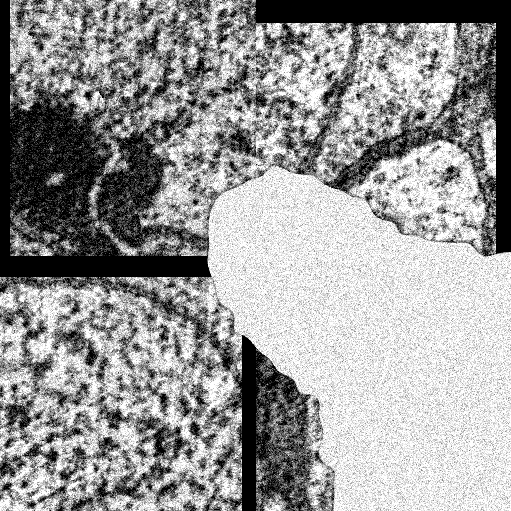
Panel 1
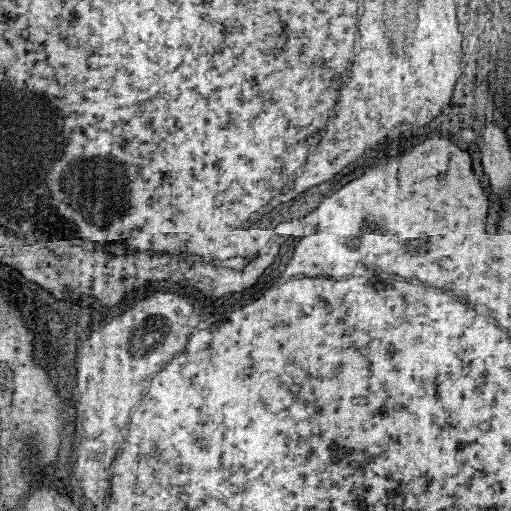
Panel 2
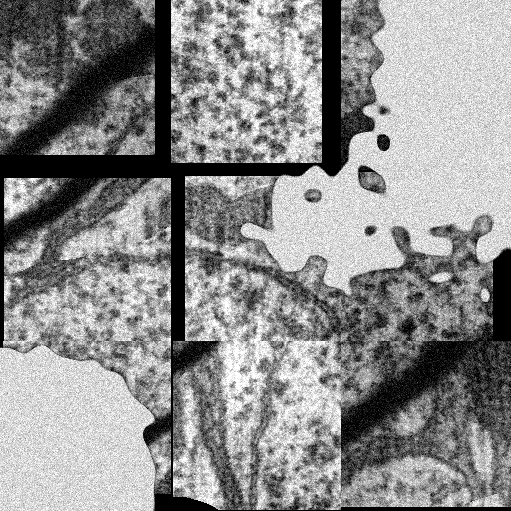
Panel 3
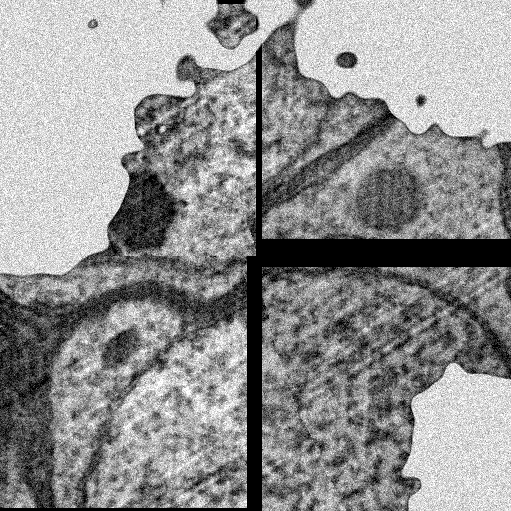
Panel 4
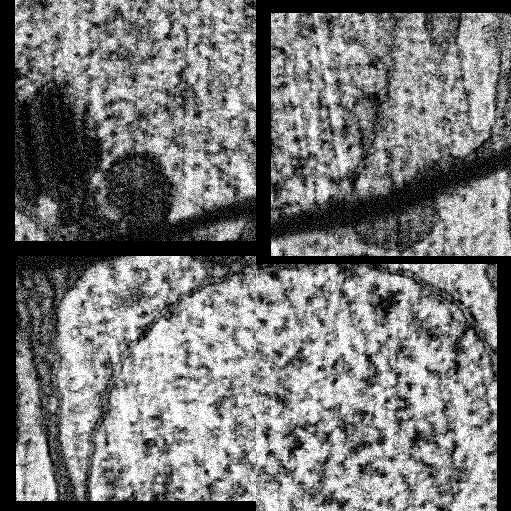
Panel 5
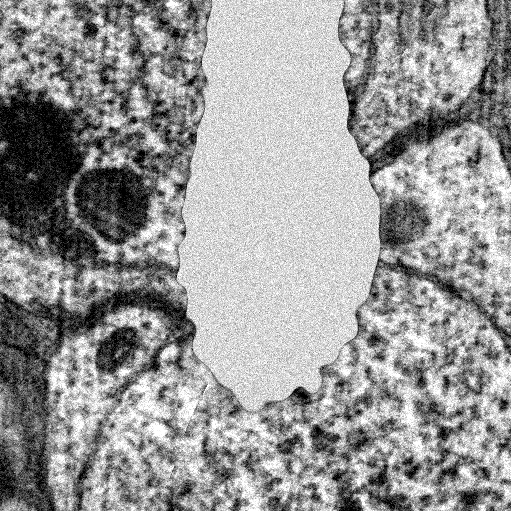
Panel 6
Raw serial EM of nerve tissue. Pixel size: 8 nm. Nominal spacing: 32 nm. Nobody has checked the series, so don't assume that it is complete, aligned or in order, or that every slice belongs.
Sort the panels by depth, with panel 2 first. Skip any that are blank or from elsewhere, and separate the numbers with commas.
2, 6, 1, 4, 3, 5

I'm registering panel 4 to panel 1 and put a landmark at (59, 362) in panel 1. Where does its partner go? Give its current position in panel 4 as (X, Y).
(331, 351)

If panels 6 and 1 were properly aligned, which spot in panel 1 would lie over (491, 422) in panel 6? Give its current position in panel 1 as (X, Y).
(210, 439)

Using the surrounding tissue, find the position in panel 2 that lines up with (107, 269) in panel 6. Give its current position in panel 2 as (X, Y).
(137, 256)

